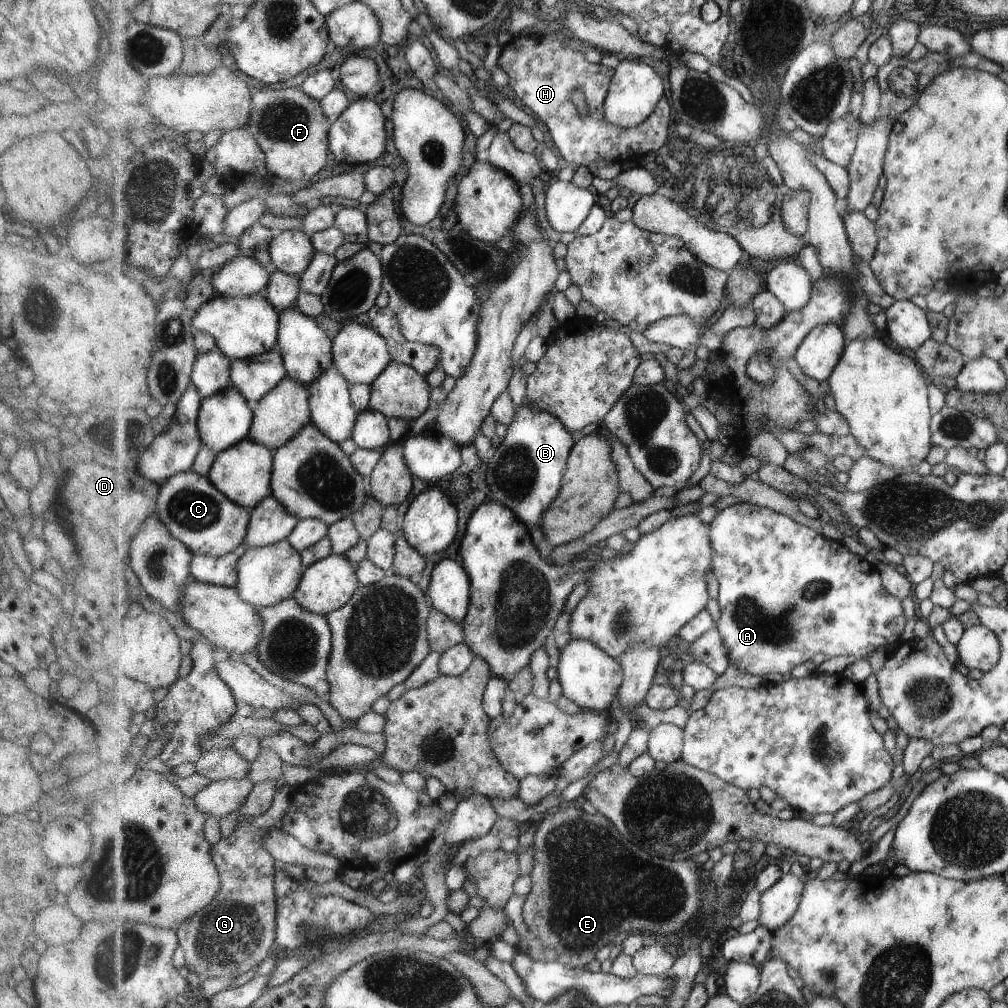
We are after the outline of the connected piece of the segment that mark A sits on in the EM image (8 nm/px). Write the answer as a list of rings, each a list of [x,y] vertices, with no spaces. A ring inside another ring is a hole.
[[[735,503],[734,505],[725,507],[720,510],[710,524],[710,538],[712,542],[712,568],[714,576],[718,578],[720,584],[719,606],[721,616],[717,622],[717,628],[723,635],[725,646],[728,648],[730,664],[735,666],[740,672],[757,674],[760,677],[767,672],[778,672],[782,674],[791,674],[793,668],[797,668],[799,664],[805,664],[807,660],[814,660],[817,657],[827,656],[835,658],[835,656],[847,656],[849,659],[867,659],[872,652],[889,646],[896,646],[900,643],[903,628],[907,624],[907,618],[903,614],[903,604],[899,597],[893,596],[884,585],[881,573],[877,570],[877,566],[867,562],[867,560],[852,554],[845,548],[841,540],[828,539],[821,533],[811,530],[807,526],[795,522],[792,516],[777,512],[774,508],[764,507],[761,505],[749,503]]]

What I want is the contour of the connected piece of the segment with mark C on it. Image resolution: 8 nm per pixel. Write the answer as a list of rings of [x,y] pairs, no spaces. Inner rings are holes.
[[[193,470],[183,471],[161,484],[158,492],[157,516],[176,539],[185,543],[193,554],[214,557],[231,554],[243,546],[249,532],[250,508],[238,505],[225,496],[209,480]]]

